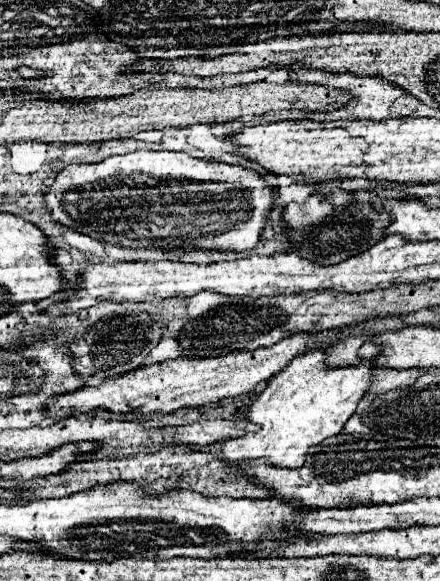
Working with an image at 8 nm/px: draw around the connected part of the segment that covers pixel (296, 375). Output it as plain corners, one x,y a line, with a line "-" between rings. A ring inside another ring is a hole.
372,343
360,347
360,363
354,367
326,369
322,349
296,357
286,365
276,377
266,383
266,389
258,395
256,403
250,405
246,419
260,429
256,433
246,433
244,437
226,439
220,443
222,461
232,469
232,473
242,475
242,465
246,461
266,459
268,465
278,465
280,469
296,469
304,463
308,451
322,443
326,437
338,435
350,415
356,411
358,401
370,387
372,379
372,357
380,349

